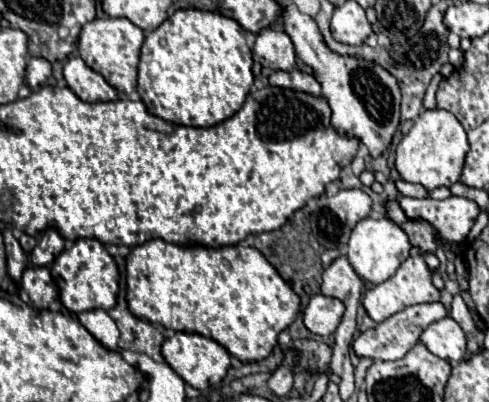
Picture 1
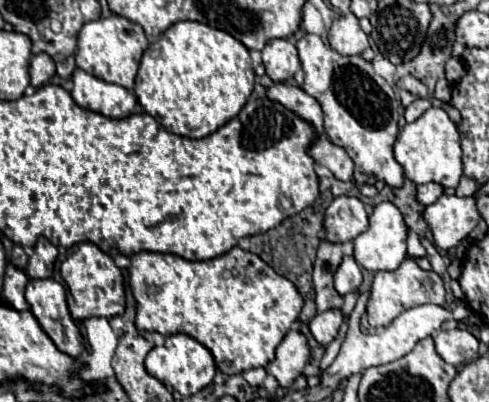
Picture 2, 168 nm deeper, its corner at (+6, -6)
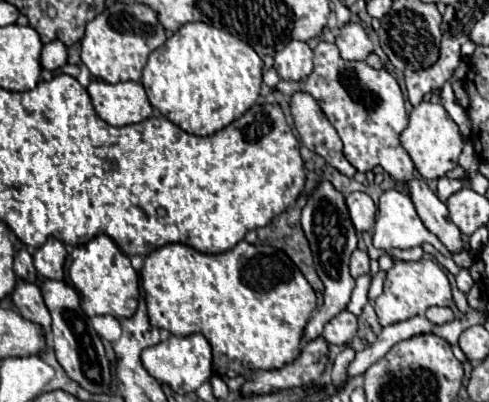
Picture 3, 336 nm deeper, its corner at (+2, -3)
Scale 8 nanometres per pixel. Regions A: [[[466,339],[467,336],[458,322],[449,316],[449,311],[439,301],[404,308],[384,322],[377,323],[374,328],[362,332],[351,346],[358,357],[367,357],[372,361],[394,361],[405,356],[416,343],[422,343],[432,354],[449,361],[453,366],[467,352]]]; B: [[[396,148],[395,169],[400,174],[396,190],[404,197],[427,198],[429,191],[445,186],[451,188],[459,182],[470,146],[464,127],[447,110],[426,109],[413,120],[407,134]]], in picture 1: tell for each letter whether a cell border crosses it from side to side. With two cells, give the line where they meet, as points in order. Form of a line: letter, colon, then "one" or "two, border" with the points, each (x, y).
A: two, border (448, 315), (431, 323), (418, 336), (419, 342)
B: two, border (401, 179), (412, 183), (419, 183), (428, 191)

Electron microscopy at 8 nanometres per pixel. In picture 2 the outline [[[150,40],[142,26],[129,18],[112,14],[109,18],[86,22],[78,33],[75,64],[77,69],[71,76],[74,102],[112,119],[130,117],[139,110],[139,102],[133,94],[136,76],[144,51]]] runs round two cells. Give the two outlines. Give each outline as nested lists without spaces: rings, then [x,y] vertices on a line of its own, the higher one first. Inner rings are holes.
[[[113,13],[109,18],[100,17],[82,26],[74,53],[75,64],[77,69],[84,70],[95,78],[133,91],[140,61],[149,43],[140,24]]]
[[[75,69],[71,81],[74,85],[72,99],[82,108],[112,119],[130,117],[139,110],[139,102],[133,91],[118,84],[104,82],[80,69]]]

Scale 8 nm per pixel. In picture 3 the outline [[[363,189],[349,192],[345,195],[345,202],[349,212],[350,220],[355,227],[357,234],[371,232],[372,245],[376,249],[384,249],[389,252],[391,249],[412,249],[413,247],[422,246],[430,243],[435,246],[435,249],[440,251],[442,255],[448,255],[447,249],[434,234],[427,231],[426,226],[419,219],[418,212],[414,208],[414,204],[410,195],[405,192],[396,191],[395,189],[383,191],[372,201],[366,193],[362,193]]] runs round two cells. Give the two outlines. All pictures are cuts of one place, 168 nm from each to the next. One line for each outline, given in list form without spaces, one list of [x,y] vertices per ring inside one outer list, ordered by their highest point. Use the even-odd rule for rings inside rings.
[[[361,188],[345,195],[349,217],[352,220],[357,234],[364,234],[367,231],[371,232],[377,216],[376,199],[372,201],[366,193],[362,192],[363,189]]]
[[[391,189],[383,192],[380,191],[379,195],[382,197],[380,197],[380,201],[377,197],[377,216],[373,230],[371,230],[372,245],[376,249],[384,249],[384,251],[389,252],[391,249],[412,249],[413,247],[430,243],[442,255],[448,255],[447,249],[445,249],[442,242],[434,234],[430,233],[430,231],[427,231],[426,226],[419,219],[412,198],[410,198],[410,195],[406,191],[400,192]]]

